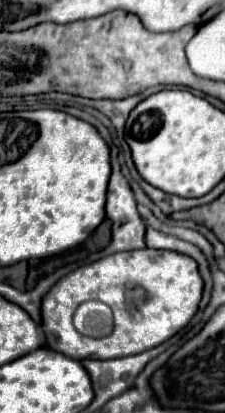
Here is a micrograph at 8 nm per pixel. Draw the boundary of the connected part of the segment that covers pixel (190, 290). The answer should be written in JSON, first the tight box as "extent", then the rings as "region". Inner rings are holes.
{"extent":[42,249,204,359],"region":[[[140,249],[124,251],[102,257],[90,265],[84,265],[64,275],[42,299],[42,331],[48,347],[64,353],[72,359],[118,359],[126,355],[138,355],[152,347],[158,347],[180,329],[184,329],[196,315],[204,291],[204,281],[198,271],[198,263],[184,253],[168,249]],[[132,285],[144,287],[150,297],[140,303],[136,313],[126,309],[124,291]],[[98,299],[112,307],[114,331],[108,337],[94,339],[80,335],[72,325],[72,313],[84,301]]]}

